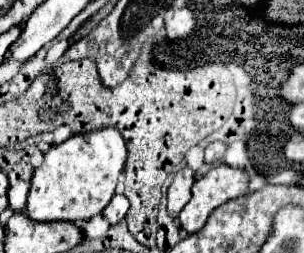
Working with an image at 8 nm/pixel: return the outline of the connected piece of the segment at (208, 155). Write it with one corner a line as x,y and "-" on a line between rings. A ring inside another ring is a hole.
221,141
209,143
209,145
205,147
205,161
207,161
207,163
219,163
219,161
223,159
223,155
225,155
225,149
227,149
227,145
221,143

